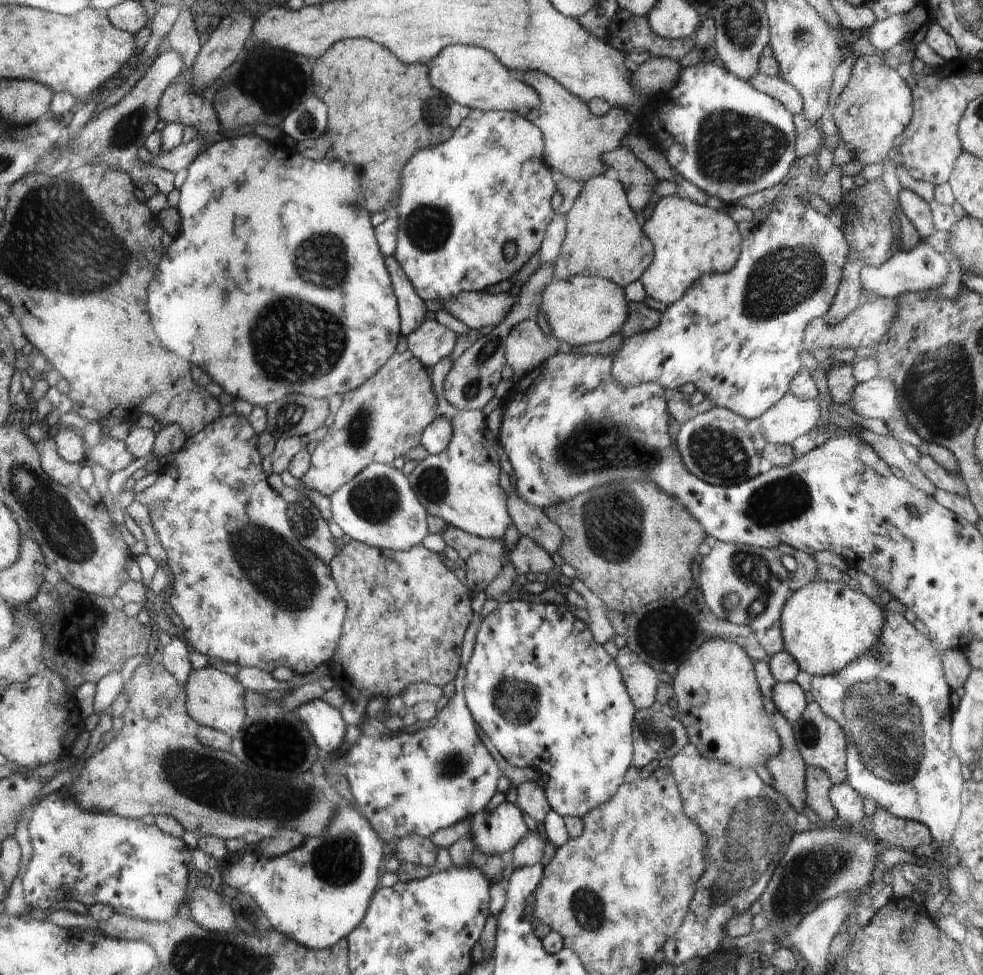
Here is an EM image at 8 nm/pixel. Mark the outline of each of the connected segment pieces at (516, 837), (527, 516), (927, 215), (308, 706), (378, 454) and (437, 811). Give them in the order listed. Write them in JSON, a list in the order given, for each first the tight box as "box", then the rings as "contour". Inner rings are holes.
[{"box":[470,801,526,857],"contour":[[[504,801],[486,817],[483,830],[474,830],[471,822],[470,838],[484,854],[497,854],[508,857],[526,838],[526,824],[522,822],[522,812],[516,805]]]},{"box":[508,491,563,555],"contour":[[[511,491],[508,496],[508,512],[521,536],[535,540],[550,555],[559,551],[563,532],[558,523],[552,522],[542,509],[532,506],[518,493]]]},{"box":[899,189,936,240],"contour":[[[903,189],[900,192],[899,204],[903,208],[904,214],[912,222],[918,231],[921,240],[928,238],[936,231],[932,224],[932,215],[928,204],[912,191]]]},{"box":[296,699,347,755],"contour":[[[314,699],[305,702],[296,712],[309,727],[321,754],[331,755],[341,746],[347,724],[342,720],[340,710],[322,699]]]},{"box":[300,350,438,497],"contour":[[[409,350],[393,354],[364,385],[358,386],[350,394],[344,394],[342,406],[332,416],[326,436],[318,441],[318,445],[311,454],[310,468],[300,479],[302,484],[308,490],[316,490],[329,497],[368,465],[373,463],[392,464],[392,460],[396,456],[404,456],[421,444],[421,434],[436,420],[436,406],[438,406],[438,402],[432,392],[430,378],[422,366],[421,359]]]},{"box":[344,654,499,840],"contour":[[[462,654],[462,670],[457,674],[454,696],[437,712],[434,726],[426,726],[413,733],[400,732],[396,736],[391,733],[390,737],[384,730],[380,738],[360,735],[346,753],[344,758],[344,764],[347,766],[346,778],[350,782],[354,802],[373,827],[387,838],[397,840],[409,834],[429,838],[437,830],[446,829],[456,825],[458,821],[473,817],[478,812],[484,812],[484,808],[498,790],[499,766],[496,766],[497,762],[494,762],[494,758],[490,756],[490,752],[476,734],[473,716],[470,716],[463,693],[467,664],[468,654]]]}]

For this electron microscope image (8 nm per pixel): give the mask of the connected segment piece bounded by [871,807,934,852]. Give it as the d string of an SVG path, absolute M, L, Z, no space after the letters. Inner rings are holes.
M877 807L872 816L872 836L909 852L922 844L933 842L932 832L929 827L921 822L898 818L890 811Z

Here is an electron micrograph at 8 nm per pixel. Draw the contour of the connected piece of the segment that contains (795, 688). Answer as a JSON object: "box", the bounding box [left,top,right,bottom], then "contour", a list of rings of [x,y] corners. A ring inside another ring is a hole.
{"box":[771,681,806,724],"contour":[[[795,681],[777,682],[771,699],[774,701],[776,708],[784,715],[784,718],[787,718],[792,724],[800,721],[804,716],[806,696],[804,696],[800,685],[796,684]]]}

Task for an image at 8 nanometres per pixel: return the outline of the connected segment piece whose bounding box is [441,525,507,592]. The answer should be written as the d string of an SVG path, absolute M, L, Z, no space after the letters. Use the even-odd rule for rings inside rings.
M450 525L441 535L458 552L466 571L466 584L475 592L485 591L507 563L504 539L483 539Z

